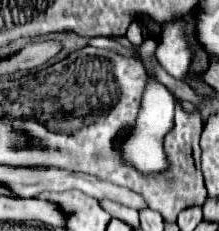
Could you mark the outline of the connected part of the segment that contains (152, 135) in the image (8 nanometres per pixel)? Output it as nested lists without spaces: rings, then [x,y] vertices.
[[[143,62],[151,80],[145,88],[145,96],[141,102],[141,112],[139,112],[139,120],[135,124],[135,128],[129,132],[129,136],[125,138],[125,142],[121,144],[123,156],[127,162],[131,162],[135,168],[139,168],[141,172],[155,172],[155,170],[163,170],[165,168],[165,156],[163,156],[163,138],[169,132],[169,128],[173,126],[173,94],[153,76],[149,62]]]

